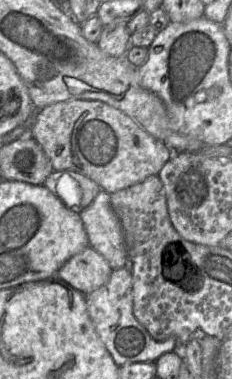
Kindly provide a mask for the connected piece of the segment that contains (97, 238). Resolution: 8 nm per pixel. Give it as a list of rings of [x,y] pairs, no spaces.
[[[100,191],[80,212],[89,246],[100,253],[112,269],[128,266],[129,257],[121,223],[114,212],[111,194]]]

